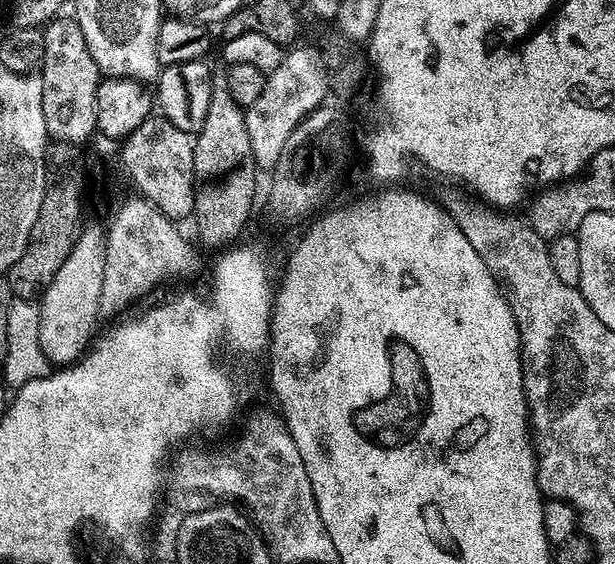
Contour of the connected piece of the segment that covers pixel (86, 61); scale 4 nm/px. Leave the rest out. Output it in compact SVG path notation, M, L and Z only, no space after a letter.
M58 16L44 26L43 57L39 70L43 87L43 123L50 138L84 142L85 133L97 133L97 92L103 80L100 67L87 49L87 39L72 16Z

